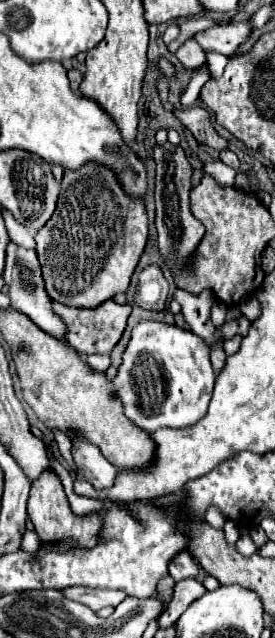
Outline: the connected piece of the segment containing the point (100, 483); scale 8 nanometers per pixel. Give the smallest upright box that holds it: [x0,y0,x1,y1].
[71,436,117,490]

